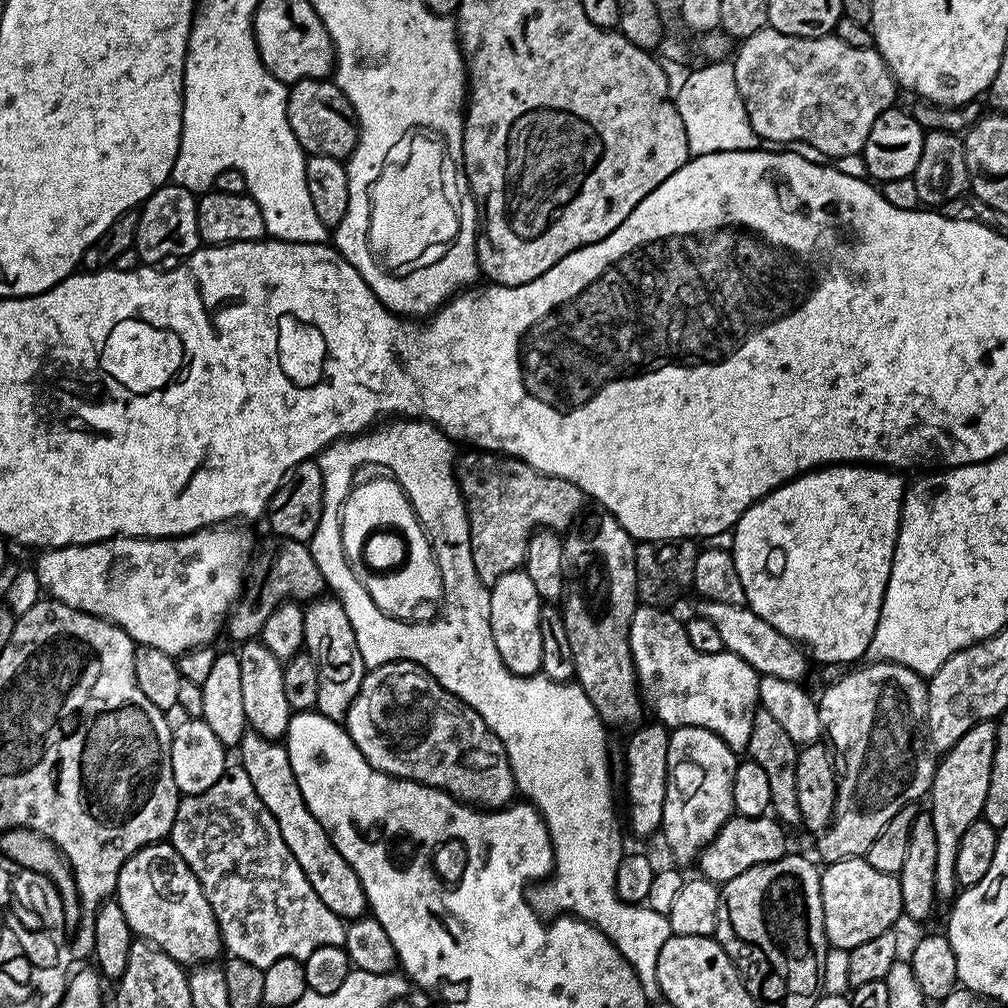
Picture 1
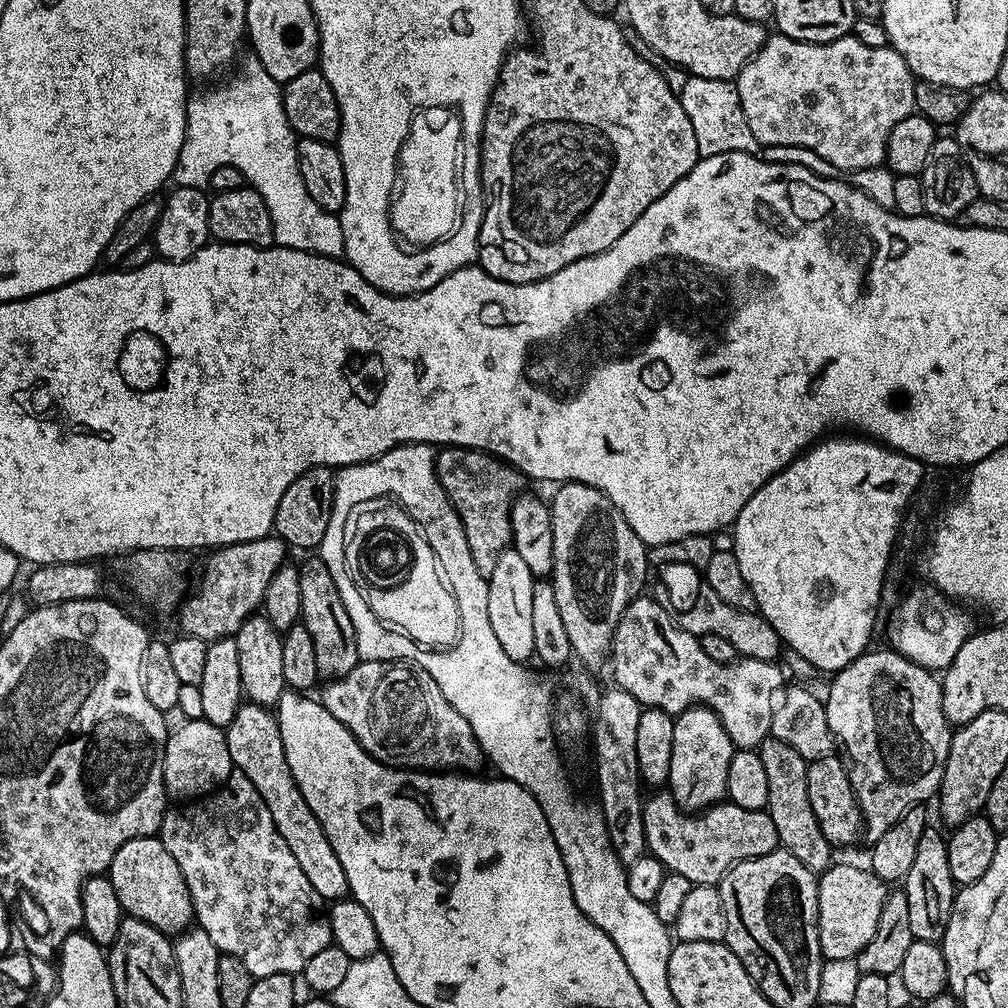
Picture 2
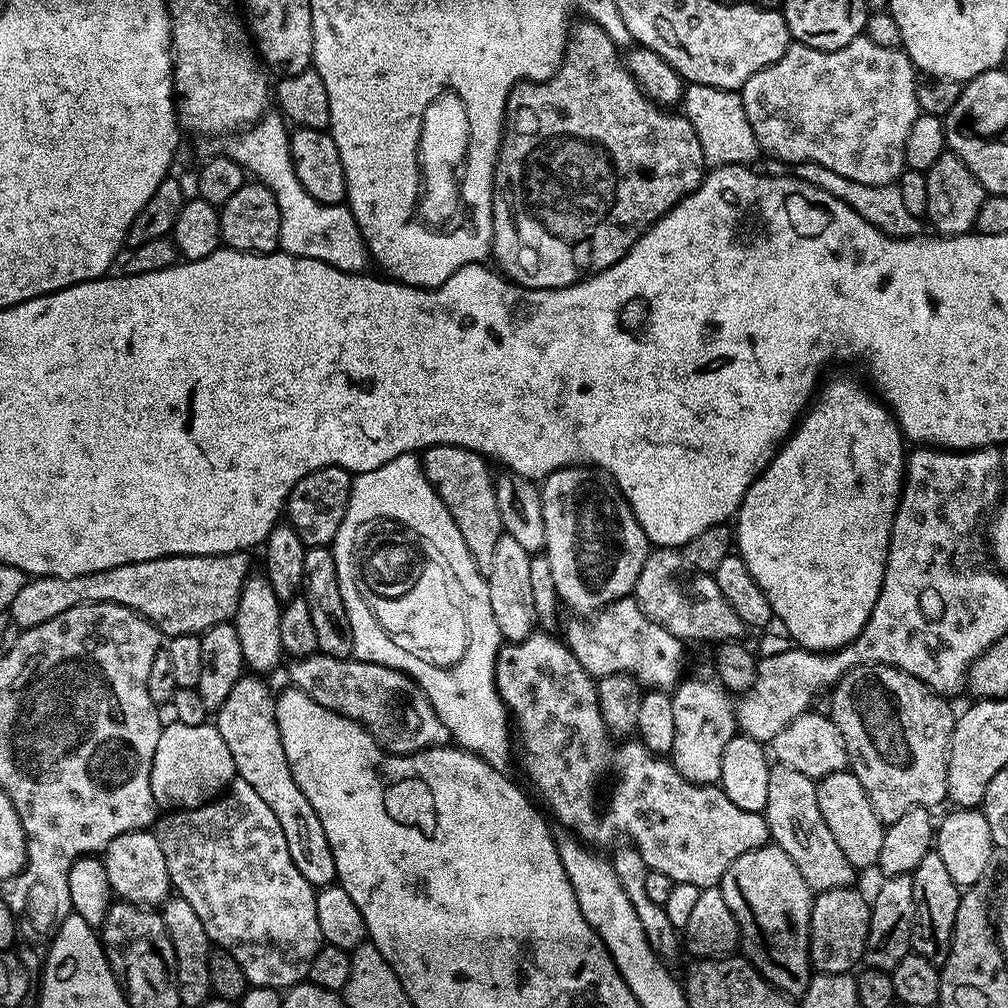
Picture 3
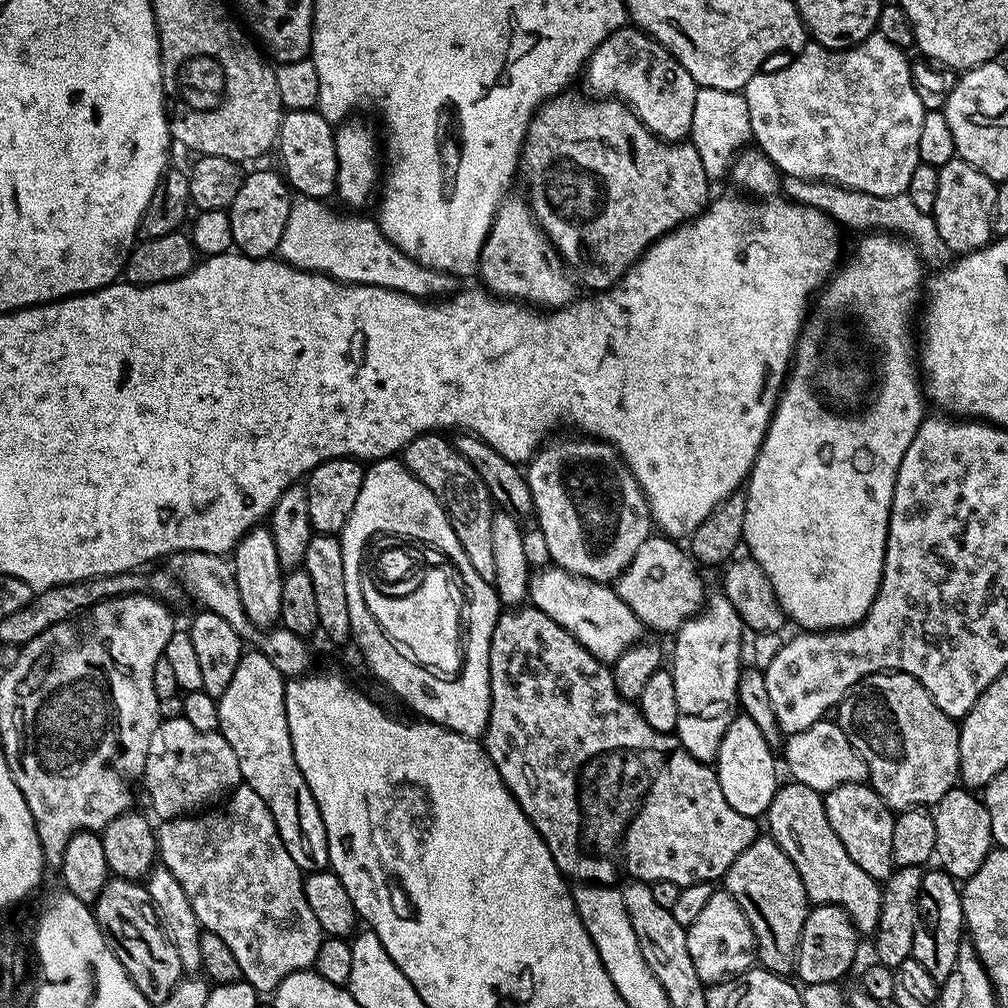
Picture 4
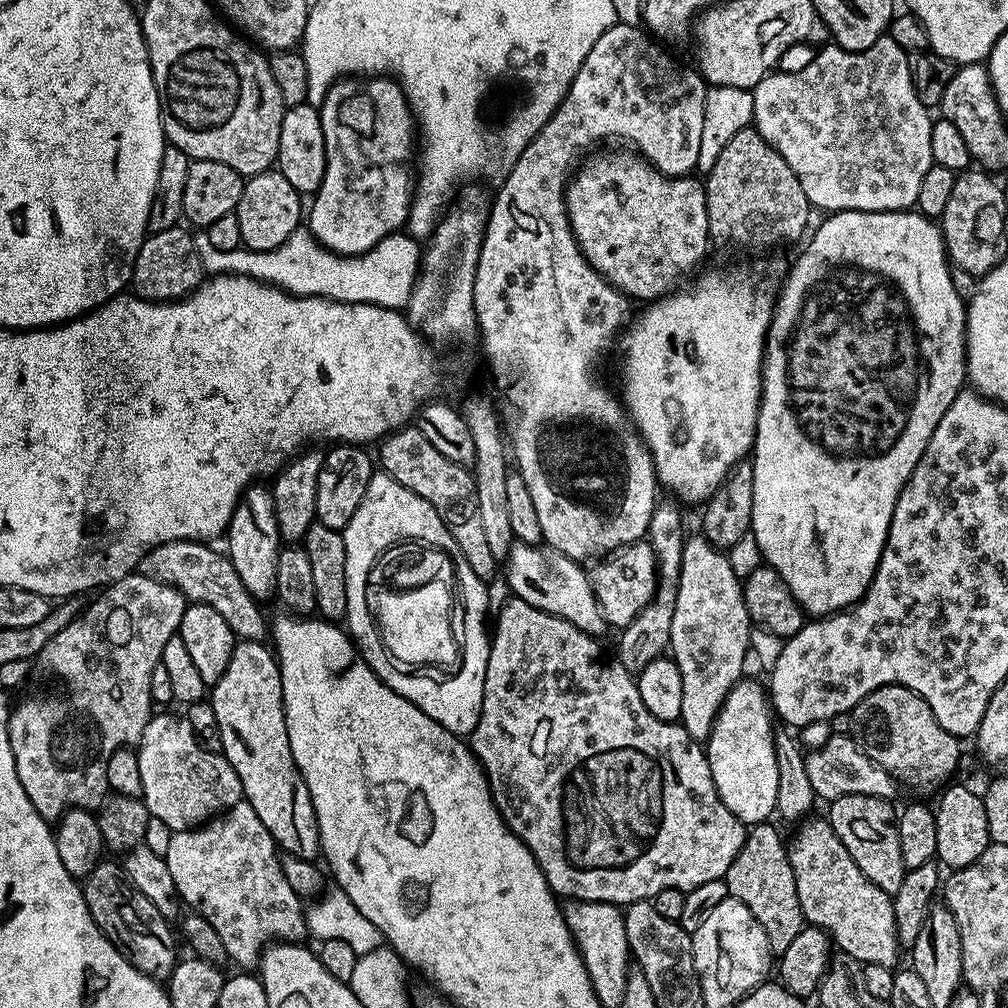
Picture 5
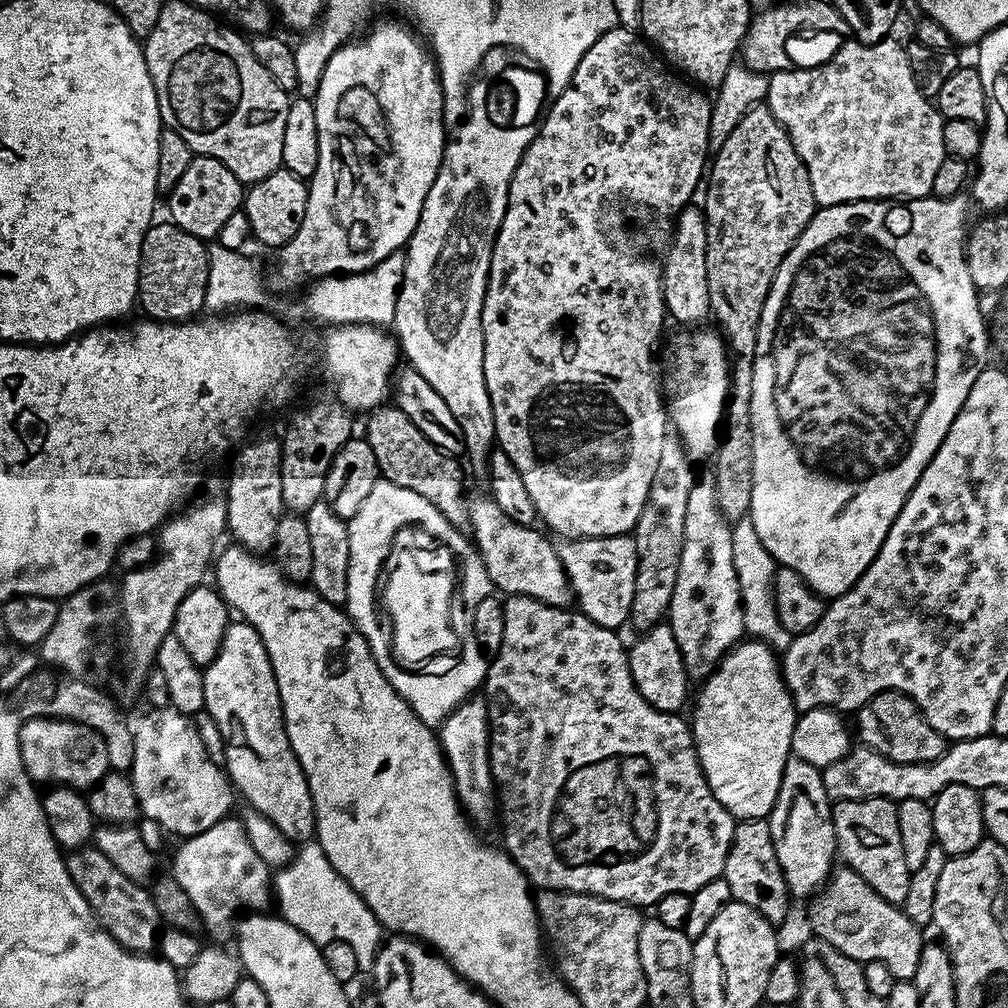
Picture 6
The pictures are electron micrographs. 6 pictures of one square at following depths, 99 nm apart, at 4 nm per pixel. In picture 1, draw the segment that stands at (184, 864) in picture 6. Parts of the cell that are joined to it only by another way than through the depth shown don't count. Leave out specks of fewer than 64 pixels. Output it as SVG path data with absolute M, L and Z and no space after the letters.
M229 763L222 778L218 778L210 790L181 799L178 814L174 814L170 842L174 850L182 854L182 862L190 866L194 878L198 878L220 927L220 938L229 957L237 956L266 969L274 966L278 958L304 961L319 947L343 945L345 921L333 914L322 903L322 898L314 894L314 886L306 882L302 866L294 862L290 846L282 842L282 830L278 830L278 822L274 822L274 814L262 806L262 798L258 798L250 774L246 774L240 763Z

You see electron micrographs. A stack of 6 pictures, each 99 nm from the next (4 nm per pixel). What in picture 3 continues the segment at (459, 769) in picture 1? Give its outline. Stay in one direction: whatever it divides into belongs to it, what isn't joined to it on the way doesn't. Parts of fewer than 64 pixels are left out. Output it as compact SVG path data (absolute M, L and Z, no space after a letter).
M317 650L313 656L298 656L291 661L288 668L288 676L293 685L305 692L314 702L326 706L330 710L340 712L351 720L357 720L364 728L368 729L380 746L388 752L396 752L399 756L408 756L411 752L421 752L427 748L438 748L447 745L450 733L447 726L438 718L430 698L420 689L416 681L406 675L405 672L390 670L390 666L382 666L374 662L366 662L349 658L334 658Z

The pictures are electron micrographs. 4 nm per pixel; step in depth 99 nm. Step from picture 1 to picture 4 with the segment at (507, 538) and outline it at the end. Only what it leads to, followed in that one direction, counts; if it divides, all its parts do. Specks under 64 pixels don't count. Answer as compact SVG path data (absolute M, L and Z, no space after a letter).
M434 432L415 436L405 446L402 459L404 465L416 475L418 482L422 482L422 486L426 486L426 490L430 490L434 494L434 498L438 498L438 502L446 510L446 514L454 526L454 534L458 534L458 542L462 542L462 550L466 550L466 558L470 558L470 562L474 565L474 571L480 577L486 578L486 582L495 584L494 554L490 546L490 522L494 515L492 496L488 493L486 482L482 482L482 478L478 478L478 470L474 470L474 466L470 466L468 459L462 454L458 454L455 443L451 439L447 440L446 437L447 435Z

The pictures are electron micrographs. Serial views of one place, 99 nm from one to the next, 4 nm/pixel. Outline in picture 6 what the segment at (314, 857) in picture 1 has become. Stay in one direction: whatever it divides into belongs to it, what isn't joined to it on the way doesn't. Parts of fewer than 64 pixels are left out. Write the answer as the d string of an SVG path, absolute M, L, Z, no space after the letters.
M251 622L239 623L229 623L216 657L204 668L204 711L212 715L214 722L218 722L218 730L224 739L223 767L232 781L233 789L248 799L247 807L266 814L266 818L270 818L270 822L274 822L274 826L278 826L278 830L282 830L288 840L308 842L313 839L316 831L314 802L310 798L310 786L306 782L302 766L286 734L278 682L274 678L274 670L270 666L270 658L258 630Z

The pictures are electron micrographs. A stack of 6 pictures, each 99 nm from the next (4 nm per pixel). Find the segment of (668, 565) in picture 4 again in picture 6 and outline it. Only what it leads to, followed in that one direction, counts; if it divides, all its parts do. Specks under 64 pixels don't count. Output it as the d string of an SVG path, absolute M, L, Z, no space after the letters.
M631 535L565 539L559 545L558 555L579 611L589 616L598 626L619 629L619 624L623 620L625 623L632 611L634 574L638 570L635 539Z

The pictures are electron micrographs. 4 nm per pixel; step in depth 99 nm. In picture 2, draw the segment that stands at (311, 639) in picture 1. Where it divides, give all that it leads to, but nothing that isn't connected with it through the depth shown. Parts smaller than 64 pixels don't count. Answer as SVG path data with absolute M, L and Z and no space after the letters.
M312 558L299 565L300 577L298 586L302 590L302 610L300 619L310 630L310 638L314 642L314 655L318 662L321 677L335 678L350 674L361 659L358 654L358 637L354 630L354 622L350 622L349 605L344 605L341 589L334 586L334 577L326 562Z

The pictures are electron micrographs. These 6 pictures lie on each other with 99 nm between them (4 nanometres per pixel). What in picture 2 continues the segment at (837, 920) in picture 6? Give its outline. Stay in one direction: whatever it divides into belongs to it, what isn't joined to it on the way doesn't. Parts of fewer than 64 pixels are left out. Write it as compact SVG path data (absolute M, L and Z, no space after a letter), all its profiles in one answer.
M769 735L763 740L758 749L762 758L762 767L766 769L766 786L768 787L767 811L774 818L774 826L778 830L778 838L781 845L802 866L810 871L820 874L833 863L834 846L822 834L822 828L818 826L818 820L810 810L810 790L806 790L806 774L808 773L809 761L794 750L794 746L786 746L778 738Z

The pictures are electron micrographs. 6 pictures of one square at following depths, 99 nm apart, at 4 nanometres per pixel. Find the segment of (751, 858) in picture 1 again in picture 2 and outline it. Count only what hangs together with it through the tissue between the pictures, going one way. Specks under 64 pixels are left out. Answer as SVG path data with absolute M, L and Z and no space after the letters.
M667 790L657 792L660 792L657 796L648 796L644 801L647 851L654 858L658 858L658 862L662 862L668 872L682 874L682 878L690 878L693 885L719 885L720 879L738 862L758 858L762 854L770 854L776 848L781 847L778 830L774 826L774 818L765 809L746 810L731 802L721 802L703 809L699 814L689 814L676 805L671 792Z

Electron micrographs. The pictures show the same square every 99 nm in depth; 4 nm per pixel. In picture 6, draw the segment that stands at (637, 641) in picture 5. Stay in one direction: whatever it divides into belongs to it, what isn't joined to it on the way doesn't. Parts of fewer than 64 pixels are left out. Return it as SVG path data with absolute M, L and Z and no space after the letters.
M675 434L665 435L662 454L658 457L658 467L654 469L654 479L650 482L650 494L646 494L646 506L642 506L642 514L638 514L638 522L634 529L638 570L634 574L630 624L640 628L636 630L647 630L661 623L667 617L670 598L674 598L674 582L678 582L678 562L682 558L682 538L686 534L686 498L690 496L694 483L692 468L693 463L685 455L680 437Z

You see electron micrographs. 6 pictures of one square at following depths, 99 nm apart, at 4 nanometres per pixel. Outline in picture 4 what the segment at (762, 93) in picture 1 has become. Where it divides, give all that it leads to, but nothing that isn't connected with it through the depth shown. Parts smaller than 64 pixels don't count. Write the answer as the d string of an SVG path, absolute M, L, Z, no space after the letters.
M879 34L867 36L860 44L853 48L824 48L821 44L809 42L804 45L802 51L795 53L792 60L785 68L776 68L773 72L761 70L744 89L742 95L746 106L749 107L750 126L752 127L752 140L755 147L765 152L775 168L779 168L783 175L793 175L794 178L812 181L827 181L829 184L837 184L850 191L860 191L862 194L890 196L907 193L910 186L910 178L914 170L921 164L918 154L918 137L922 131L922 118L925 111L922 101L918 98L918 90L914 90L912 81L912 64L907 60L905 49L892 45L886 38Z

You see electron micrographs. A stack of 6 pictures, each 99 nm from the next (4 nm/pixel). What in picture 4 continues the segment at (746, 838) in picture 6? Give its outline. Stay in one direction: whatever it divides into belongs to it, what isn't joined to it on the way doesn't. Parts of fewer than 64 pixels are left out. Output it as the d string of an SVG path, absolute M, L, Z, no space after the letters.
M757 838L753 844L746 846L738 858L724 875L723 887L742 906L742 914L750 922L750 930L756 939L756 954L759 963L779 976L787 977L796 966L796 951L799 950L799 936L802 934L803 923L810 911L810 901L802 886L802 878L798 878L798 870L794 870L794 862L786 858L786 854L771 838Z

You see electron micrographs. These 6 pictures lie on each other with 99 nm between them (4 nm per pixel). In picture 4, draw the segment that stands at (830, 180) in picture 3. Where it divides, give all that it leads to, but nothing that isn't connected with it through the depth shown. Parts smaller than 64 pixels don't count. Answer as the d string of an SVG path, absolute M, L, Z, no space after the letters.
M793 175L781 177L781 193L796 203L822 210L843 227L848 226L858 230L857 232L898 235L908 240L916 249L921 261L932 268L931 271L944 271L954 259L954 253L938 234L937 224L931 213L924 212L914 205L908 193L890 196L862 194L860 191L850 191L837 184L829 184L827 181L804 180L794 178Z

